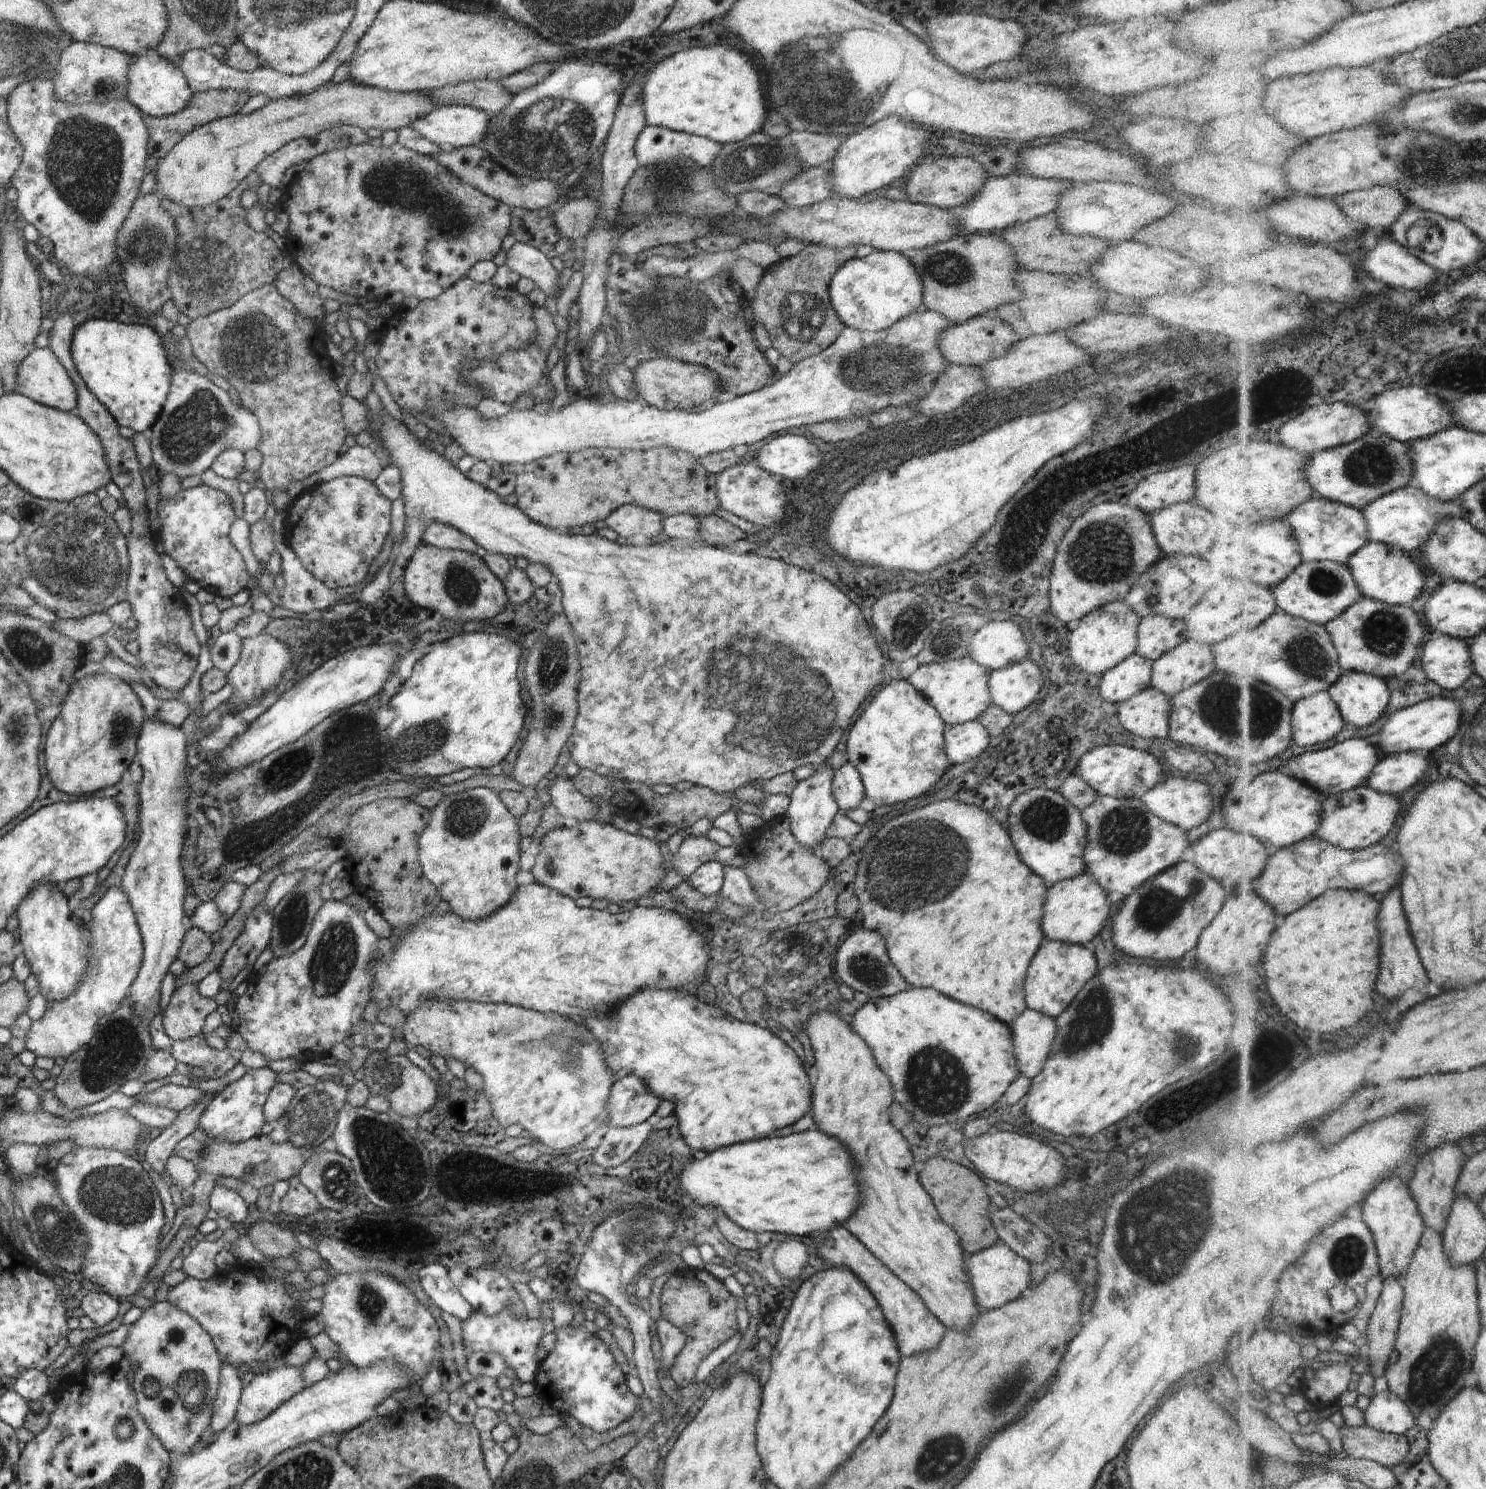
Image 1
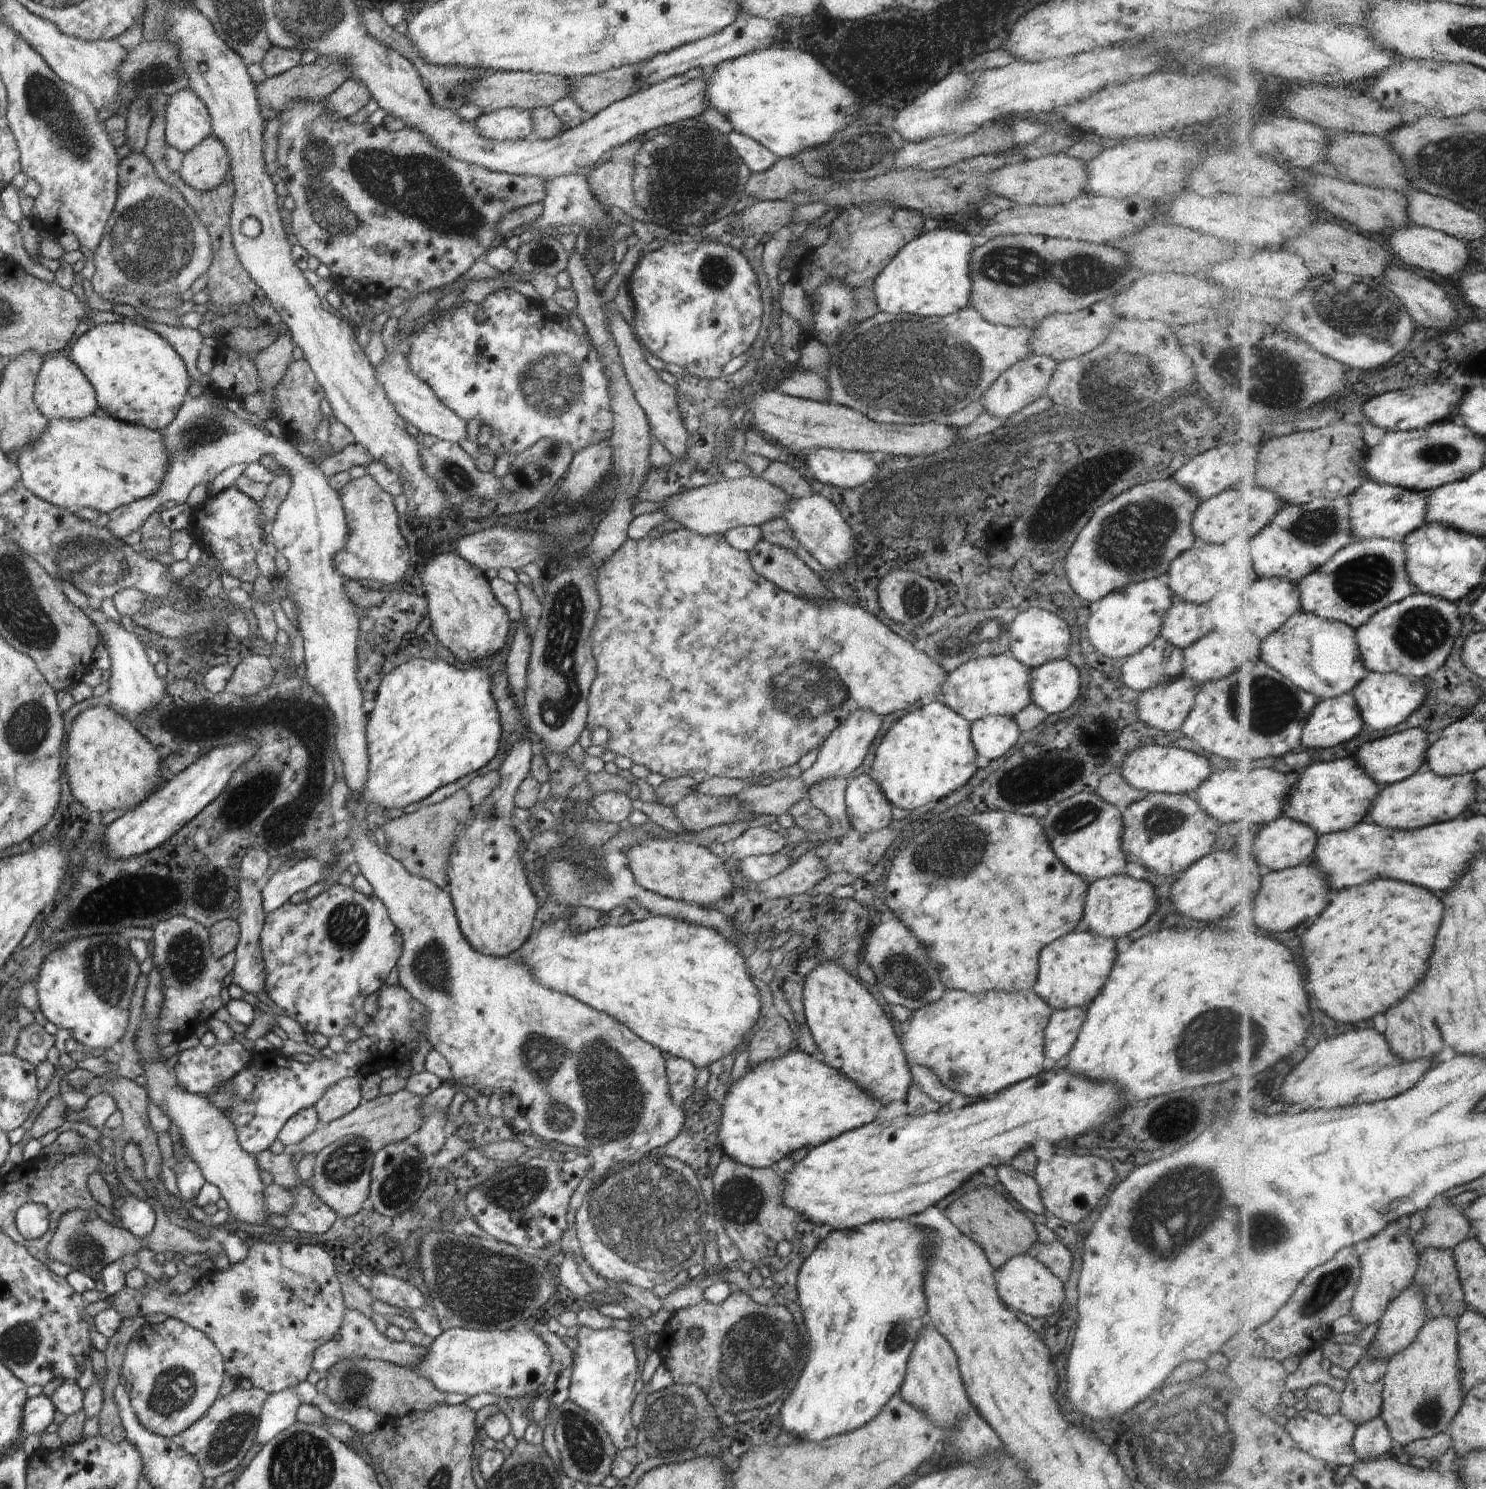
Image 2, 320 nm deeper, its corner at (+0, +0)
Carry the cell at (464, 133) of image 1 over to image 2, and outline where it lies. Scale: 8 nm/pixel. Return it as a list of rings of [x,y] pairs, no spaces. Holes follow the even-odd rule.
[[[496,109],[481,115],[474,122],[475,127],[493,141],[526,139],[533,132],[531,112],[524,109]]]

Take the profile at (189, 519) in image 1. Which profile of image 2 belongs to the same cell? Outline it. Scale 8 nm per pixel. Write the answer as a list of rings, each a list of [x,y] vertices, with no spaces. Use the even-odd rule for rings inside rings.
[[[235,486],[222,490],[214,497],[208,497],[189,518],[188,528],[195,536],[195,542],[202,551],[214,555],[223,566],[224,574],[230,574],[240,582],[254,582],[261,575],[256,554],[265,550],[264,522],[261,504],[251,499]]]

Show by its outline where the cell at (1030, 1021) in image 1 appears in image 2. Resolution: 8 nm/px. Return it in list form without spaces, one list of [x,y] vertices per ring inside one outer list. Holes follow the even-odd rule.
[[[1074,1007],[1063,1011],[1054,1011],[1045,1028],[1045,1056],[1058,1062],[1070,1052],[1078,1038],[1087,1015],[1086,1008]]]

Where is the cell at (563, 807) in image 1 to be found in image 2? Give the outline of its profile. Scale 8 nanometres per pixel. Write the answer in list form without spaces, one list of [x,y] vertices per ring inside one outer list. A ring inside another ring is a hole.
[[[606,791],[594,794],[590,799],[596,812],[609,823],[620,824],[634,810],[632,800],[625,792]]]

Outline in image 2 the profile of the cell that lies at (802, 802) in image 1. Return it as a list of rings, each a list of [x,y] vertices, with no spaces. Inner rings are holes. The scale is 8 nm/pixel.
[[[862,709],[850,711],[849,715],[827,736],[813,765],[801,774],[807,790],[813,787],[814,783],[821,783],[821,780],[830,777],[847,779],[849,774],[852,774],[864,762],[872,740],[876,738],[881,725],[882,717],[874,711],[863,711]]]

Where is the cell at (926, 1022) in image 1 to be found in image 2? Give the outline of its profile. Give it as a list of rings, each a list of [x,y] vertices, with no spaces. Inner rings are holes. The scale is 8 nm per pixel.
[[[1026,989],[1026,992],[984,992],[976,996],[958,990],[946,990],[938,1002],[915,1010],[914,1016],[903,1025],[900,1042],[908,1064],[928,1067],[950,1090],[966,1094],[967,1097],[980,1098],[1014,1082],[1039,1075],[1044,1070],[1045,1028],[1054,1011],[1033,989]]]

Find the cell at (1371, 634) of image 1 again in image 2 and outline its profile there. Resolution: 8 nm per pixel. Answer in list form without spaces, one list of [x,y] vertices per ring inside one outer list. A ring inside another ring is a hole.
[[[1418,592],[1381,610],[1357,632],[1370,672],[1400,673],[1424,679],[1444,667],[1464,628],[1460,607],[1443,596]]]

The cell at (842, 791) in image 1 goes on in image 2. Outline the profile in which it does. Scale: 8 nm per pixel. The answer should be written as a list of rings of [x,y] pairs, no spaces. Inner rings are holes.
[[[861,775],[845,788],[845,809],[849,823],[858,832],[873,833],[888,827],[893,805],[883,795],[879,784],[869,775]]]

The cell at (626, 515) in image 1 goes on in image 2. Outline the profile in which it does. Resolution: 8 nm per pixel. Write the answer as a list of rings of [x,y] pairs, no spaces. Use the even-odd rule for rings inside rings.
[[[750,476],[739,479],[717,477],[716,482],[710,485],[681,493],[678,500],[677,495],[673,497],[676,500],[670,501],[671,498],[662,501],[665,504],[660,510],[671,514],[674,520],[684,525],[684,529],[701,535],[713,535],[744,525],[760,527],[764,523],[779,519],[789,495],[762,477]]]

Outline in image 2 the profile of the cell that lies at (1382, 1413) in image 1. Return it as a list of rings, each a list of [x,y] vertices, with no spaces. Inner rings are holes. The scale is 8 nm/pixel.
[[[1382,1418],[1371,1420],[1357,1428],[1355,1449],[1360,1459],[1368,1461],[1389,1456],[1398,1450],[1389,1424]]]

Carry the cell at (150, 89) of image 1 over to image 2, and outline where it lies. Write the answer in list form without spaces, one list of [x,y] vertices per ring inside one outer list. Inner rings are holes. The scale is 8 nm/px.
[[[190,88],[167,98],[165,119],[167,144],[183,153],[190,152],[213,134],[209,110]]]

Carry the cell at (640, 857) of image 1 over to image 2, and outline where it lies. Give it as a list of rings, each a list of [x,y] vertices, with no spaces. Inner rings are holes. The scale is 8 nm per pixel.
[[[652,839],[627,849],[624,855],[629,860],[628,868],[632,871],[635,881],[643,889],[660,896],[706,907],[717,903],[722,900],[722,897],[728,896],[733,892],[733,878],[726,872],[724,861],[708,847],[700,846],[698,843],[687,842],[686,839]]]

